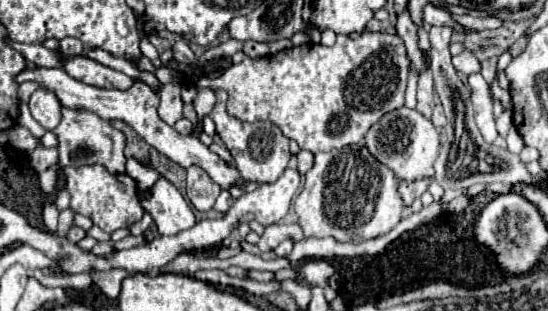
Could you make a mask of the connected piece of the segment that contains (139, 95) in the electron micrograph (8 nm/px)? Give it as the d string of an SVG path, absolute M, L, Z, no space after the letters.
M26 68L24 72L18 74L16 78L18 82L26 82L26 80L38 80L44 88L48 88L50 92L54 92L62 106L66 108L72 108L72 110L88 110L88 112L94 112L98 114L102 120L122 120L126 122L130 128L134 128L134 132L144 138L150 146L154 146L160 154L168 156L172 162L180 164L182 168L188 168L192 164L198 164L202 166L208 176L222 188L222 190L228 190L232 188L236 182L242 184L242 188L246 186L246 180L240 176L240 172L236 170L234 164L228 164L224 162L218 154L210 152L208 146L204 146L198 138L194 136L182 136L178 134L172 126L168 126L166 122L160 120L158 116L158 100L160 96L150 90L146 84L142 82L134 82L132 90L104 90L104 88L96 88L96 86L88 86L72 76L68 76L62 68Z

